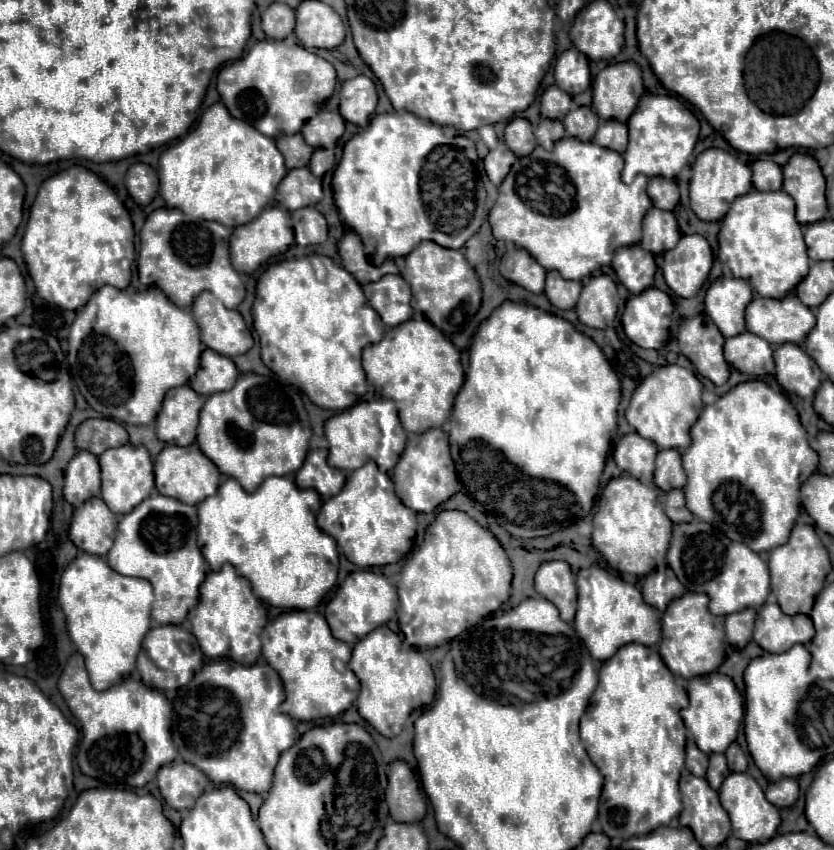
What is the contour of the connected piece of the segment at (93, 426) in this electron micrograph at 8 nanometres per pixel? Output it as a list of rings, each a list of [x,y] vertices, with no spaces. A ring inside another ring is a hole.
[[[92,418],[76,428],[76,448],[100,456],[108,448],[128,444],[128,432],[110,418]]]

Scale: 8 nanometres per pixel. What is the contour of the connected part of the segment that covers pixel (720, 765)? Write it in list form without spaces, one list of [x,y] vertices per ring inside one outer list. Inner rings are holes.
[[[712,754],[712,756],[710,756],[708,774],[706,774],[708,784],[710,784],[714,790],[718,790],[720,784],[722,784],[722,780],[724,780],[728,774],[730,774],[730,772],[728,772],[728,766],[726,766],[726,758],[724,758],[724,754]]]

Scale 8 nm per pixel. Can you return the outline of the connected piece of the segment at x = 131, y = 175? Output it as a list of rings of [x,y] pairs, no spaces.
[[[132,164],[126,172],[126,188],[132,200],[140,206],[146,206],[154,200],[158,194],[158,182],[156,182],[156,170],[148,164]]]

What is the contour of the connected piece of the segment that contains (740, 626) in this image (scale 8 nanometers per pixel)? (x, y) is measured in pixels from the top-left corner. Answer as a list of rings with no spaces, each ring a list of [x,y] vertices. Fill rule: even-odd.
[[[742,610],[736,614],[728,614],[724,622],[728,644],[734,648],[744,648],[752,638],[754,620],[756,620],[756,610]]]

